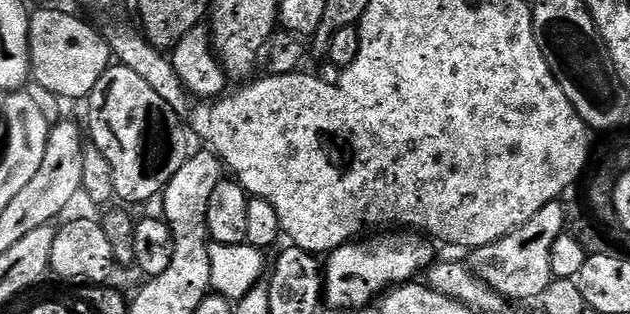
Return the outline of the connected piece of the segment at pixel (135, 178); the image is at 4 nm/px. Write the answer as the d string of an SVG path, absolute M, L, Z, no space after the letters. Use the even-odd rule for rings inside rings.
M121 63L109 66L102 78L98 78L98 86L94 86L86 98L87 104L86 132L91 143L106 154L106 162L110 162L115 199L125 200L120 201L125 205L144 204L155 196L157 199L174 171L170 161L156 160L156 147L163 142L164 132L168 132L168 144L172 148L180 148L190 140L181 113L170 111L168 103L154 91L154 86L149 86L140 75L134 74L134 70Z

